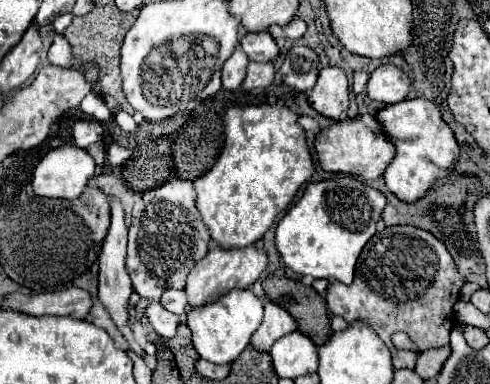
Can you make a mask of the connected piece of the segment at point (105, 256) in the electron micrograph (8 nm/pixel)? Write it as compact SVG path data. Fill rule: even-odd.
M111 200L111 228L105 236L103 242L103 250L99 254L99 302L105 306L105 310L111 314L115 326L121 330L121 334L125 336L129 350L133 354L137 354L139 358L145 358L143 348L133 340L131 328L129 328L129 296L133 294L133 284L131 278L127 274L127 266L125 266L125 250L127 250L127 226L123 220L123 208L119 204L119 200Z

